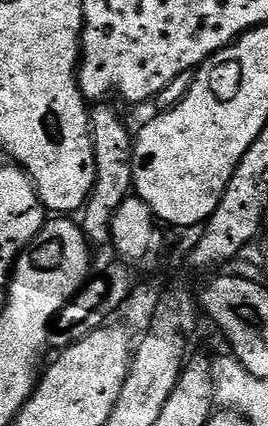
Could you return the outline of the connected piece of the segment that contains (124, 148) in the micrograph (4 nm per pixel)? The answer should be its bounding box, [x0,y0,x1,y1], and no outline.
[80,101,134,248]

